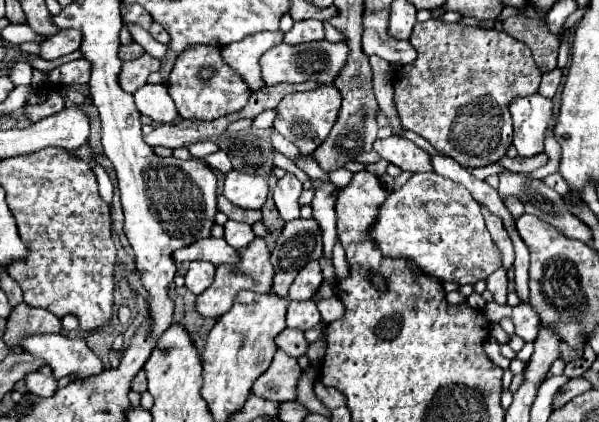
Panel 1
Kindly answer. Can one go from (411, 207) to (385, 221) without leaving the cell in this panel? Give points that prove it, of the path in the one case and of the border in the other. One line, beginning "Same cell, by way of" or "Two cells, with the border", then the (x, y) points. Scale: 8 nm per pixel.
Same cell, by way of (400, 223)

